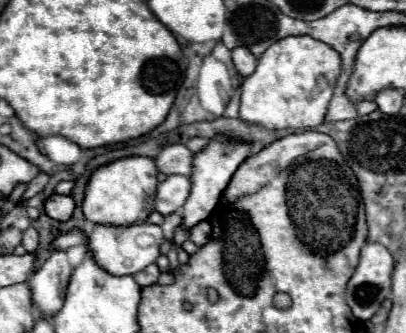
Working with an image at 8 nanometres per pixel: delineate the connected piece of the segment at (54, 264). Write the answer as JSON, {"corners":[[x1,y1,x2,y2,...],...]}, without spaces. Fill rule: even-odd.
{"corners":[[50,251,48,259,30,277,30,289,34,307,42,317,52,317,64,301,66,285,70,281,72,267,68,263,66,251]]}

